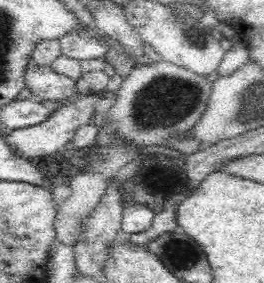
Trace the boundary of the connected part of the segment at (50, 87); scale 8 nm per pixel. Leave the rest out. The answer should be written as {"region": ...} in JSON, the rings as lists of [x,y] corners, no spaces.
{"region":[[[31,61],[25,70],[25,79],[34,98],[48,104],[79,95],[77,79],[61,75],[53,71],[51,66],[37,66]]]}

